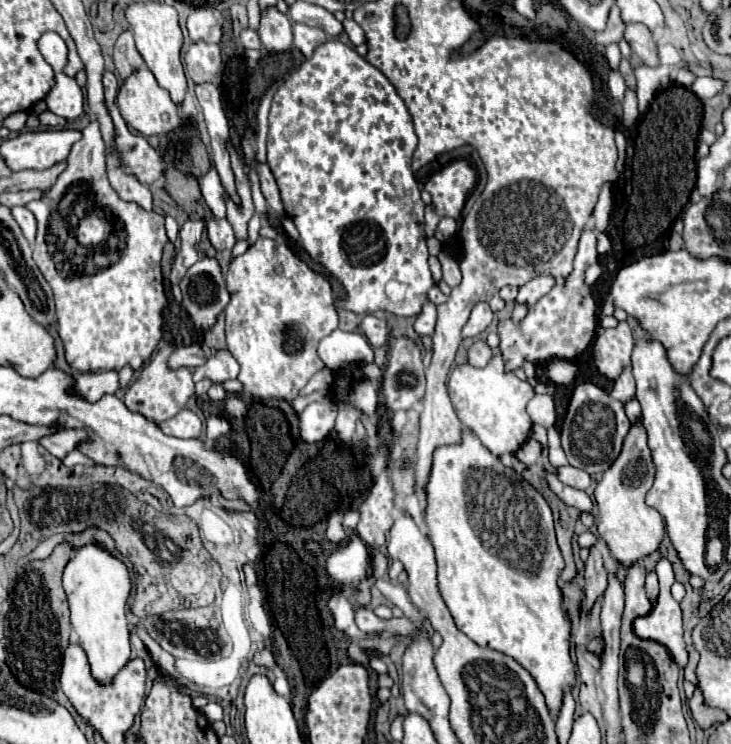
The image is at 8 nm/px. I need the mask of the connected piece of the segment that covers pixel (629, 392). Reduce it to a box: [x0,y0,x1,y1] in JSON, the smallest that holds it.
[609,365,635,401]

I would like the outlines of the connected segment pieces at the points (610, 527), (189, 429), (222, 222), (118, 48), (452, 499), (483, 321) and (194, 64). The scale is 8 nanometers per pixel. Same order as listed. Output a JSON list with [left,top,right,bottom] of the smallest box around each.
[[595,421,665,567],[159,409,203,437],[207,219,237,251],[113,31,145,79],[425,429,575,715],[463,301,493,337],[185,41,223,83]]

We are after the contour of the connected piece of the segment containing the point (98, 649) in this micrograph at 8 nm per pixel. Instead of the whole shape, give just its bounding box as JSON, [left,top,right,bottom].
[63,541,131,683]

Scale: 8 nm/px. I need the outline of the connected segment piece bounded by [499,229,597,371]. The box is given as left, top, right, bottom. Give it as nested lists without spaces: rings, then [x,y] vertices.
[[[585,229],[579,239],[573,273],[565,279],[567,283],[557,283],[547,293],[547,297],[539,299],[529,309],[521,325],[515,325],[511,319],[499,325],[499,337],[501,337],[499,349],[507,361],[507,371],[521,367],[525,359],[529,359],[531,363],[543,363],[545,359],[551,357],[575,359],[581,351],[587,349],[587,345],[595,337],[597,317],[595,317],[595,301],[583,283],[583,273],[595,261],[597,261],[597,233],[595,229]]]

